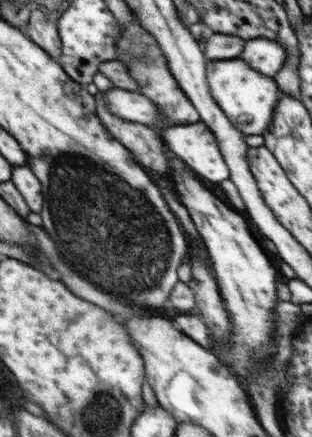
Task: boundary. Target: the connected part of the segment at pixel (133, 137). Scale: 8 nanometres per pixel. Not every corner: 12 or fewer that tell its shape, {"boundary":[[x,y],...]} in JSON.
{"boundary":[[98,96],[110,133],[147,167],[166,176],[162,139],[150,126],[126,121]]}

